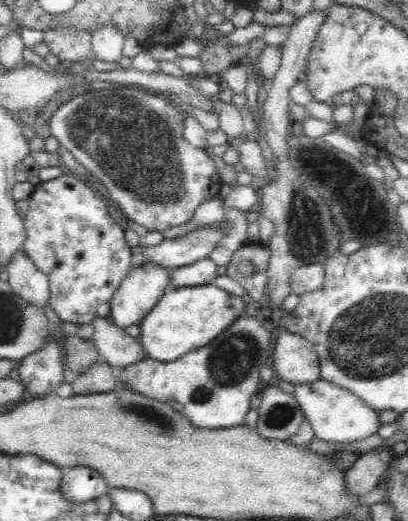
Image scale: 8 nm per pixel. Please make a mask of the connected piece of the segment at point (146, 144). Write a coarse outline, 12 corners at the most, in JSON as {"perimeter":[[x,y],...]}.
{"perimeter":[[86,91],[50,134],[129,219],[164,232],[222,180],[177,101]]}

